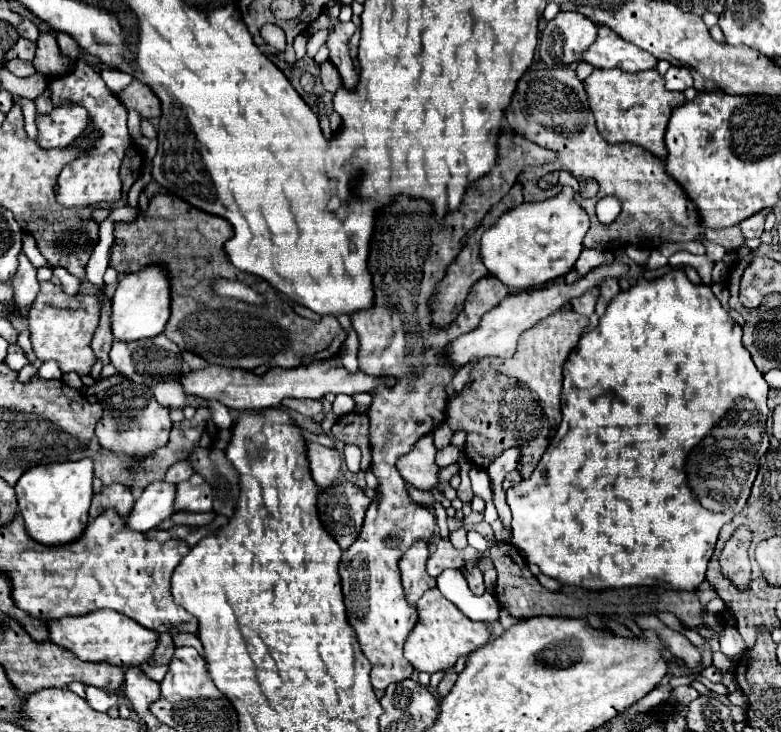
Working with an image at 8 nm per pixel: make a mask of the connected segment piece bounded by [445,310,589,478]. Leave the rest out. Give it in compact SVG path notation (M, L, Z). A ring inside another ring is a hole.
M559 310L525 330L509 360L481 358L473 366L465 388L449 400L445 420L451 430L467 432L463 452L469 456L473 466L485 468L501 452L515 446L521 448L523 454L519 460L521 478L531 476L551 442L551 430L559 428L563 364L587 326L589 318L571 310Z

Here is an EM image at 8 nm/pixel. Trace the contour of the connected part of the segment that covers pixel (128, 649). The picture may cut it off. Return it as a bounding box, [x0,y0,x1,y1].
[47,610,157,668]

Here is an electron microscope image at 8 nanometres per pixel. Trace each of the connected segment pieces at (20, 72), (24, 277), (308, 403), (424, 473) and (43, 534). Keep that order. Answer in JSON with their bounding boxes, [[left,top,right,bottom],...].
[[5,60,35,78],[13,254,39,308],[283,400,323,416],[397,434,437,490],[15,460,93,546]]

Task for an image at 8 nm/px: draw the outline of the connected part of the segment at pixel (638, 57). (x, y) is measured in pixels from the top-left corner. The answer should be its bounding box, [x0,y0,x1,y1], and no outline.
[581,26,657,72]

